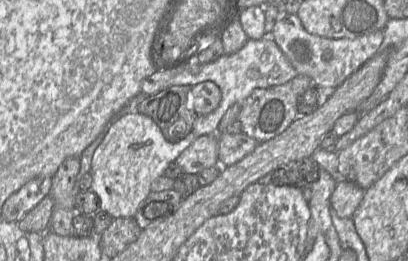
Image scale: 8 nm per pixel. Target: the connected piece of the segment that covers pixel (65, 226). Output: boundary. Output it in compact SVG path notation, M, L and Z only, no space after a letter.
M70 157L50 177L49 196L53 200L53 209L49 231L60 236L76 236L72 221L76 214L75 197L80 190L78 188L79 172L79 158Z

